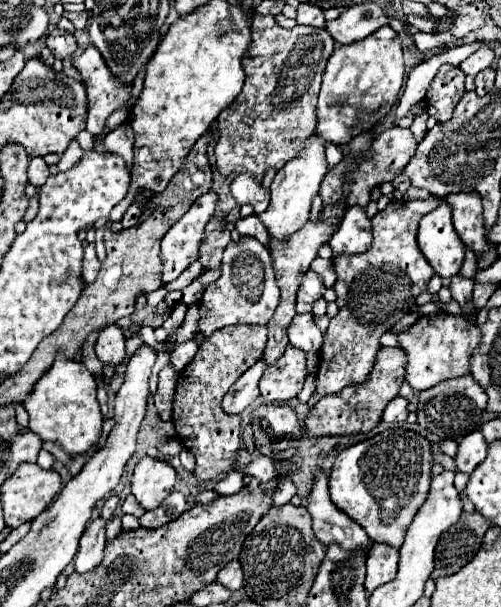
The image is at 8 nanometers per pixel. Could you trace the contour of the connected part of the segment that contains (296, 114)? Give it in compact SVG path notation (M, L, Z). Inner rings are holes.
M253 16L253 40L243 58L245 84L235 102L217 118L219 138L215 144L217 170L223 176L253 174L263 180L267 168L281 168L295 156L303 138L315 132L315 108L321 76L335 48L325 28L281 28L273 16Z

